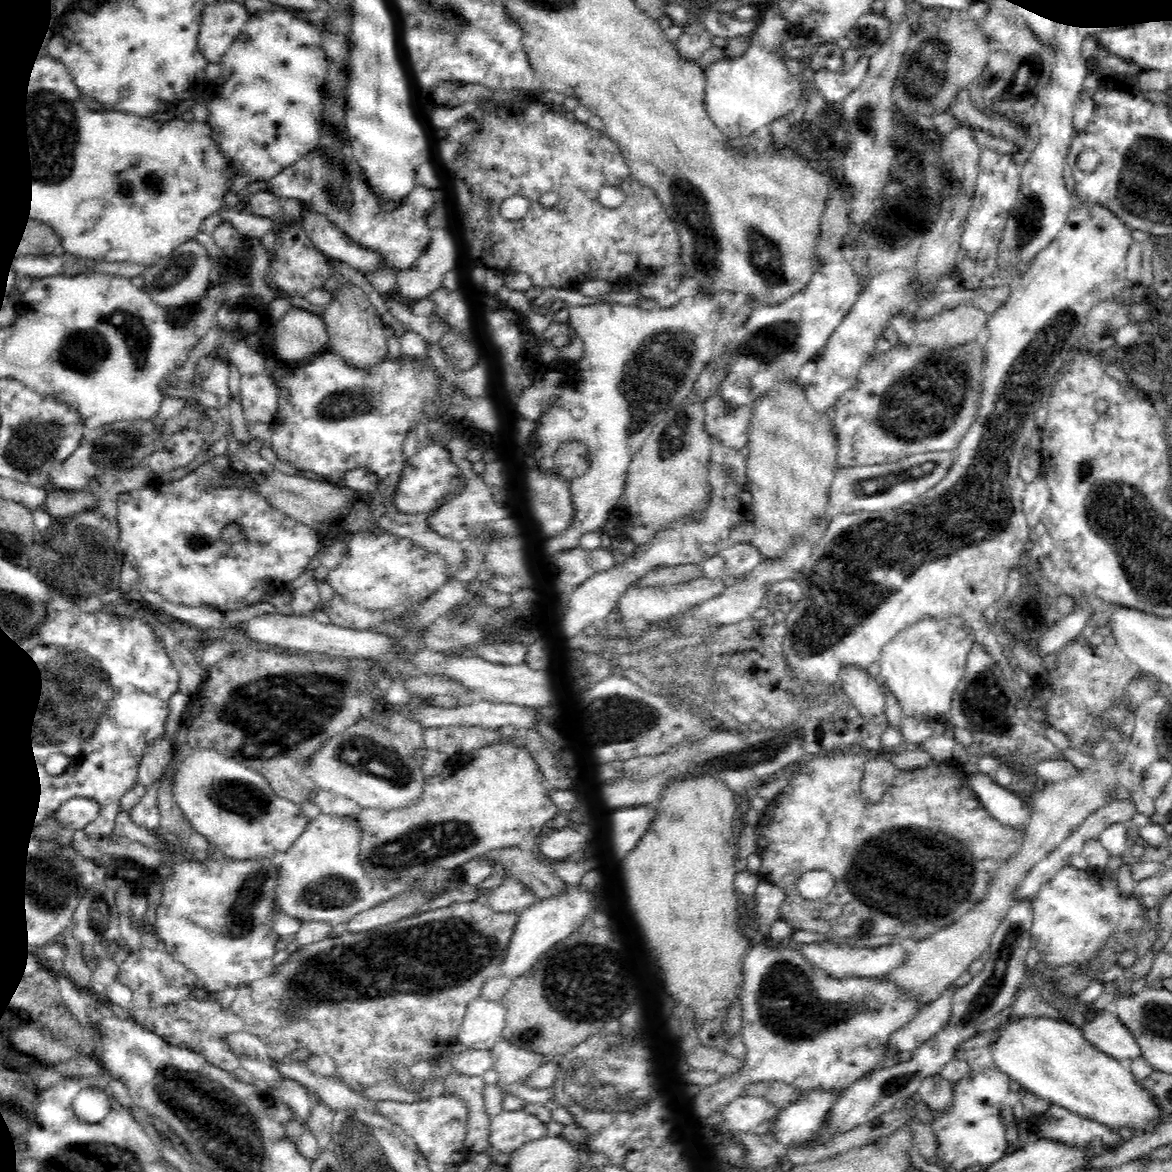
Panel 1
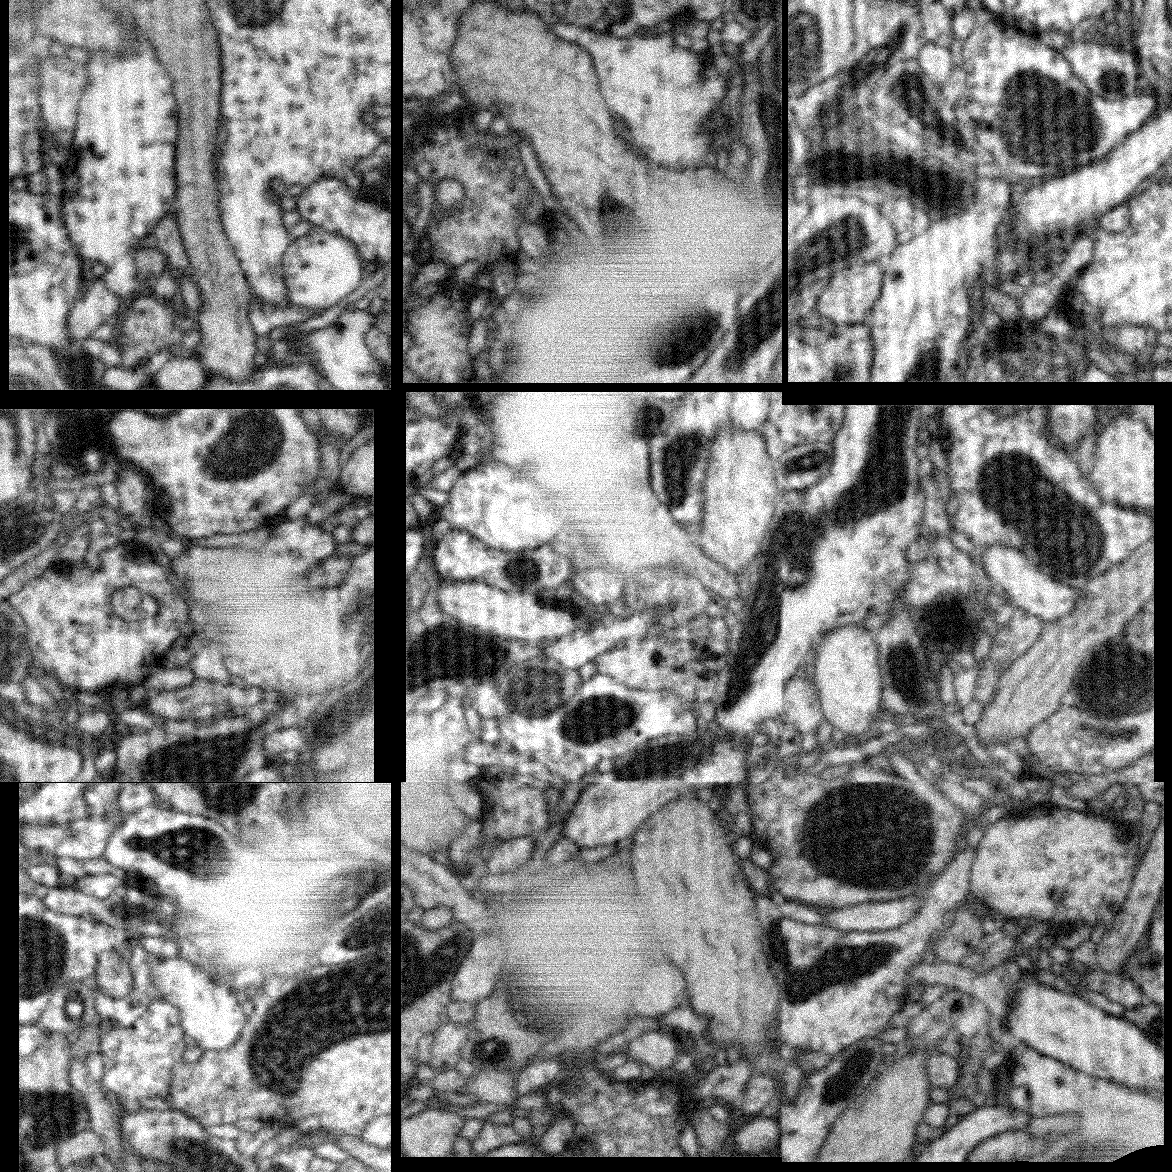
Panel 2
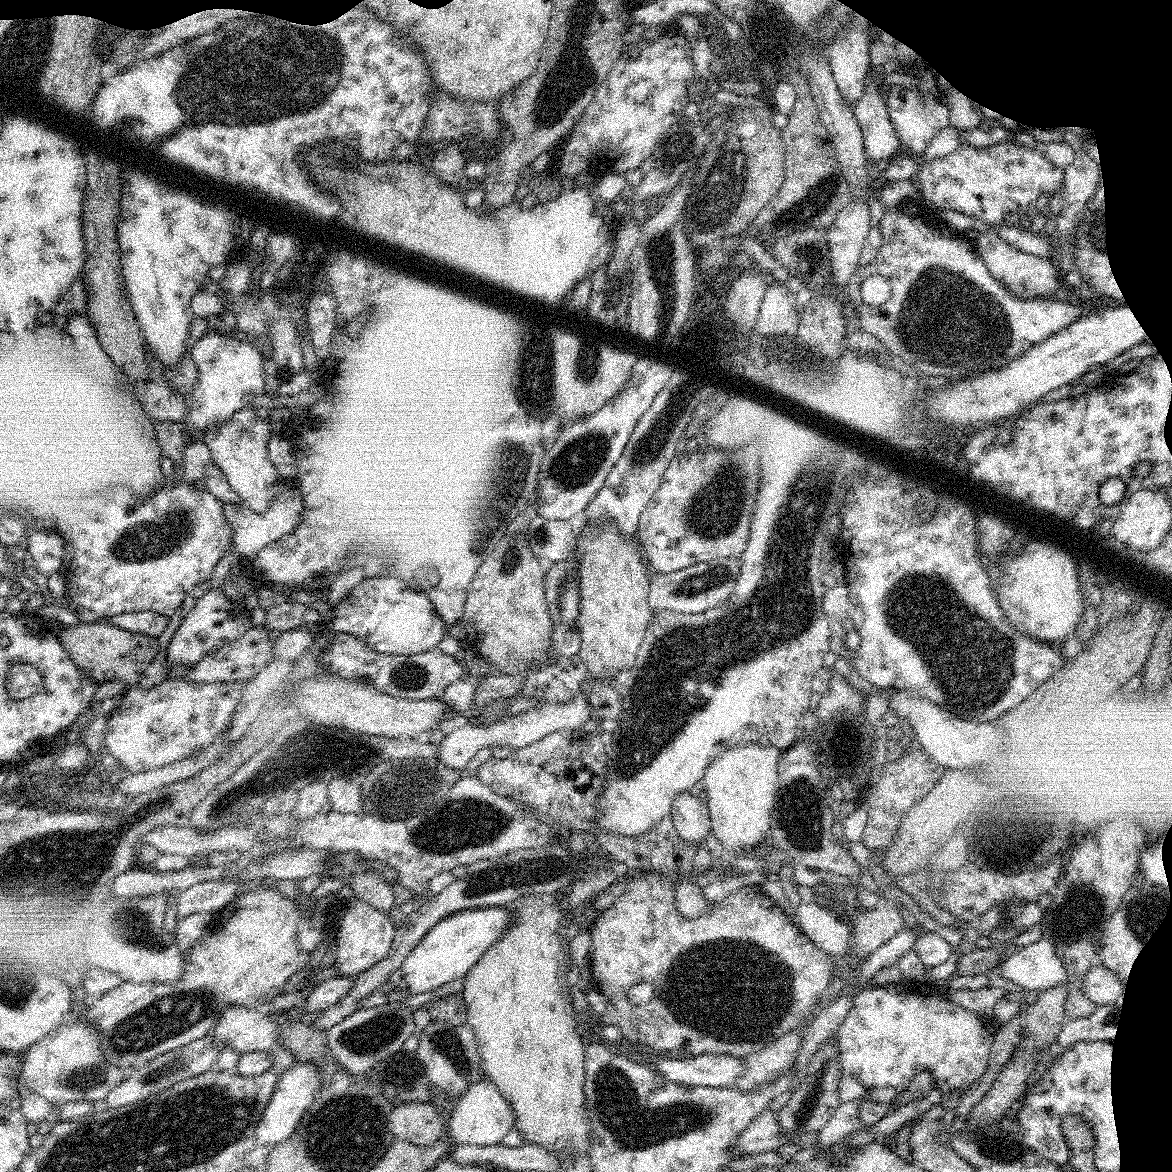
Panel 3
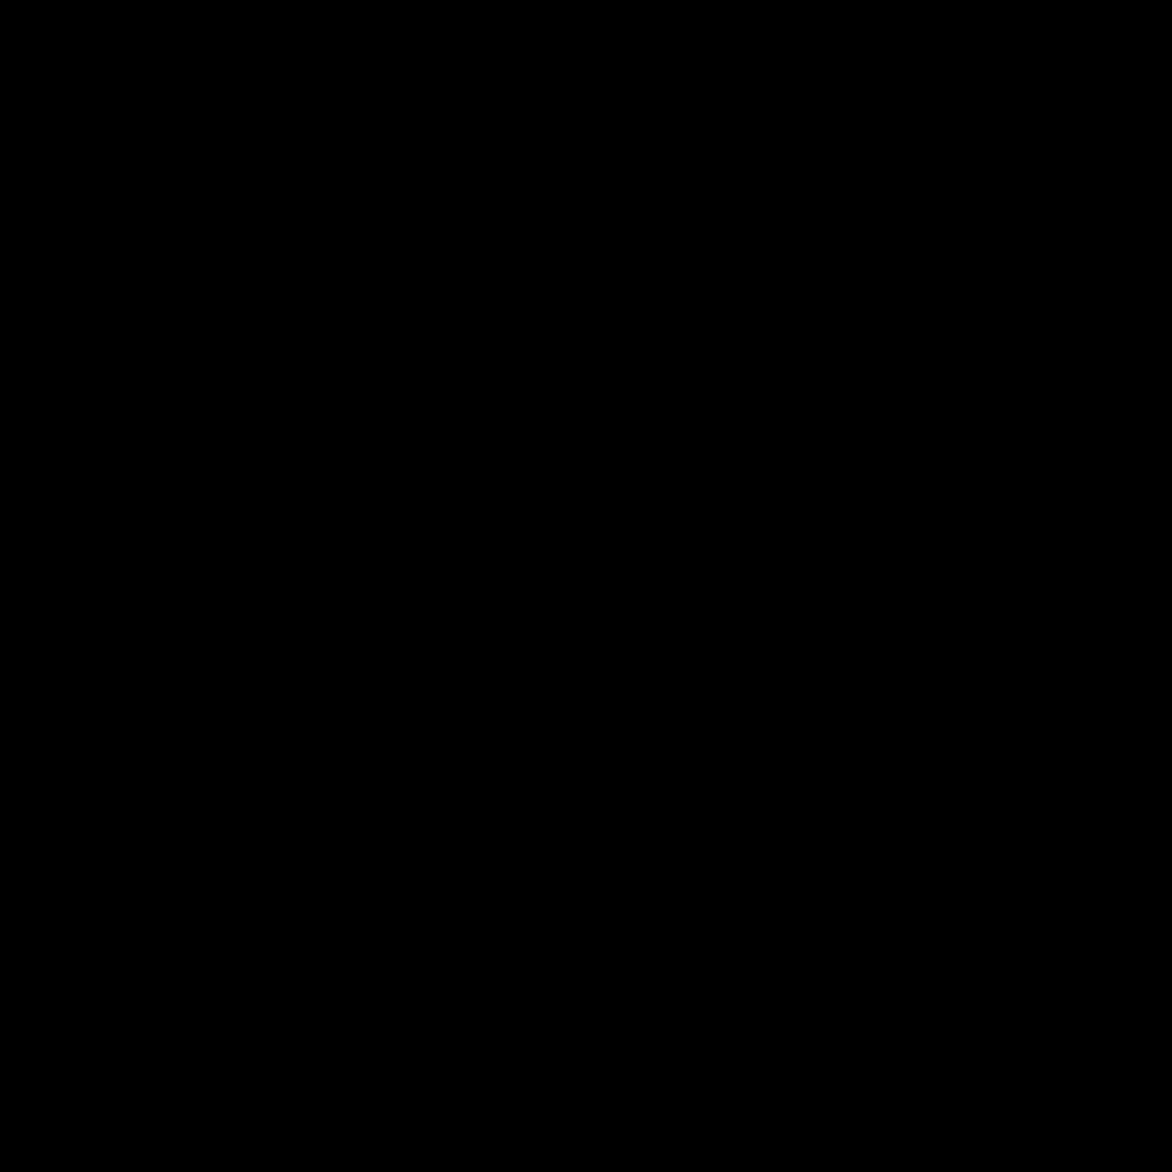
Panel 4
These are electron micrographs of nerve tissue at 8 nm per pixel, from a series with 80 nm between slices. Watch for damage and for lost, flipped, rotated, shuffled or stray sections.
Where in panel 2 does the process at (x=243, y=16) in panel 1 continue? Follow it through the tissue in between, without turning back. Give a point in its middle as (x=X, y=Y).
(x=62, y=81)

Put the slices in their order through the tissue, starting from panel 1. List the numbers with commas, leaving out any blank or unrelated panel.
1, 3, 2

